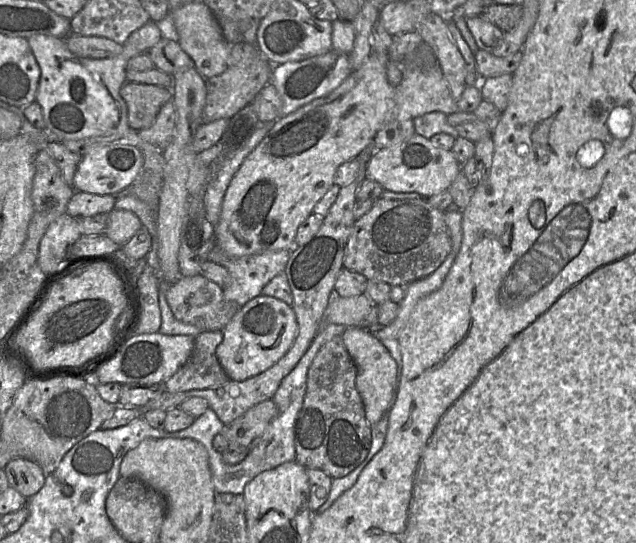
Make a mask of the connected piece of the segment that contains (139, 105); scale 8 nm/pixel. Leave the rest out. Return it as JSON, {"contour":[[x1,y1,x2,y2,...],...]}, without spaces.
{"contour":[[129,81,122,85,120,95,127,105,129,126,136,131,152,126,162,106,173,99,169,88]]}

